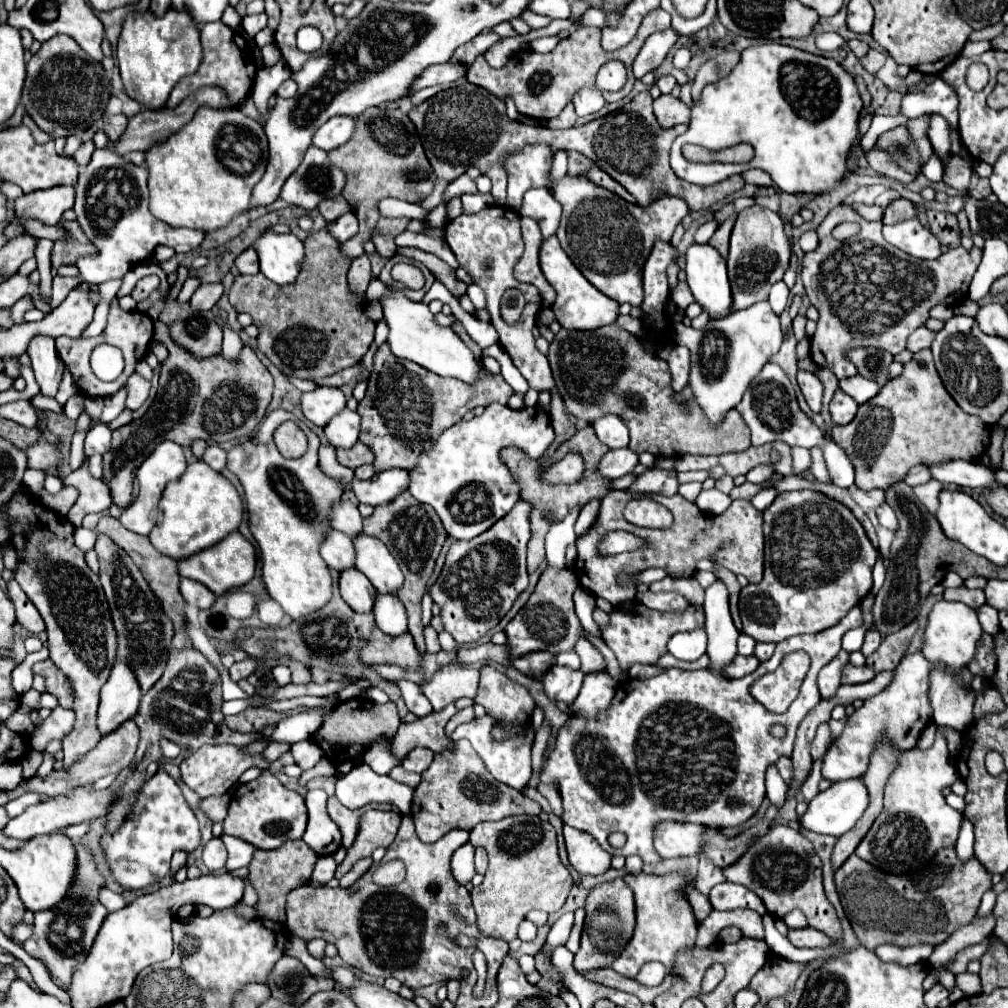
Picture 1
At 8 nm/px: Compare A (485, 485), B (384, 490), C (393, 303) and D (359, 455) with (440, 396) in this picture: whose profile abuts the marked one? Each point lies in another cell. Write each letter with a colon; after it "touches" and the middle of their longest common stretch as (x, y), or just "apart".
A: touches (433, 443)
B: touches (392, 468)
C: touches (430, 370)
D: touches (369, 448)

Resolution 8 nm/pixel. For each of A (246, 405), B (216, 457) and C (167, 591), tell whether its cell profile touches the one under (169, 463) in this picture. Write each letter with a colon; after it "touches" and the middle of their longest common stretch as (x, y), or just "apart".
A: touches (151, 452)
B: apart
C: touches (130, 530)

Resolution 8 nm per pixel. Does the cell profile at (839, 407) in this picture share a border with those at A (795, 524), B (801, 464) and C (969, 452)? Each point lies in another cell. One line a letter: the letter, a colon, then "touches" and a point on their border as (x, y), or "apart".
A: apart
B: apart
C: touches (848, 422)

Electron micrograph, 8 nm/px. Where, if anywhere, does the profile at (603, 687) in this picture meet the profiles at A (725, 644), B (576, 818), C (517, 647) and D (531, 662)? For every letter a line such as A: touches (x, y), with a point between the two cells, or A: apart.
A: apart
B: touches (600, 710)
C: touches (611, 676)
D: apart

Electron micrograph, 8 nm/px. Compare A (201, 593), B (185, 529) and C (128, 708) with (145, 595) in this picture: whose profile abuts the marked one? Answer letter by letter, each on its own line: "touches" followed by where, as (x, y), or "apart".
A: apart
B: apart
C: touches (133, 674)

